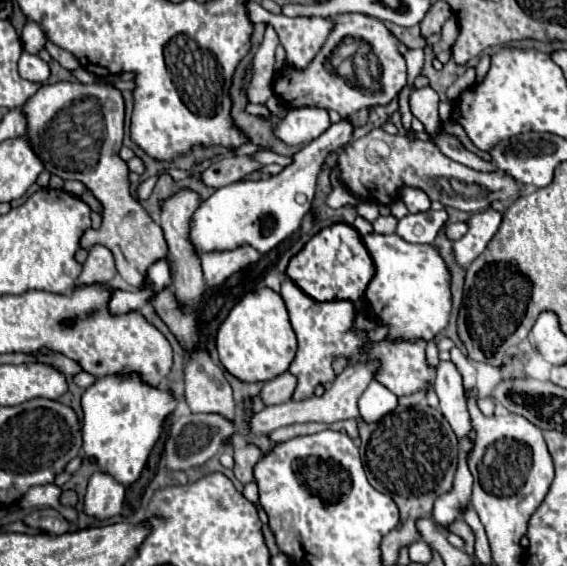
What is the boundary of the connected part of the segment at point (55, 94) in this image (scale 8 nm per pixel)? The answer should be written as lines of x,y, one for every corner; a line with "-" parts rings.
100,80
94,84
58,82
44,84
22,106
26,116
26,134
32,150
42,160
50,174
62,180
80,180
94,198
102,204
100,230
88,228
84,232
82,248
102,244
112,250
116,268
128,286
138,288
144,280
146,268
158,258
168,256
168,246
162,228
144,212
128,188
128,166
118,156
124,138
124,100
122,94

